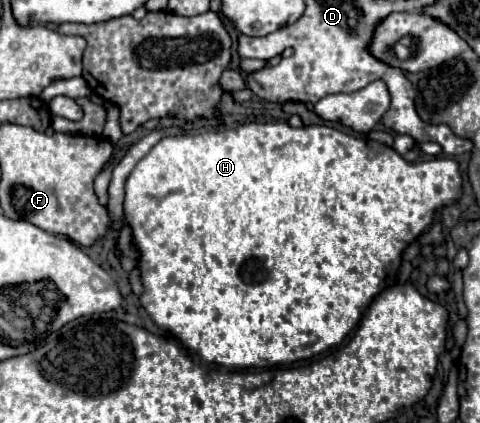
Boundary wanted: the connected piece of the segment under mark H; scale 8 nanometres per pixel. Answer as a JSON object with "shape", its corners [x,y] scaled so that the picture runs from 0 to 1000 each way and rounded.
{"shape":[[[506,291],[492,303],[446,303],[419,312],[350,324],[329,333],[313,362],[288,381],[263,428],[258,504],[275,537],[279,574],[292,593],[292,636],[300,693],[292,716],[317,759],[375,801],[392,825],[408,830],[421,853],[488,872],[527,872],[596,863],[646,849],[704,811],[746,768],[771,712],[829,660],[838,593],[863,574],[900,527],[917,489],[933,489],[963,470],[963,409],[946,376],[900,376],[879,385],[842,381],[817,348],[788,333],[742,329],[679,296],[604,300],[600,291]]]}

